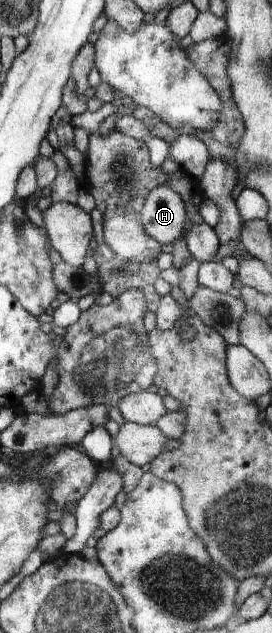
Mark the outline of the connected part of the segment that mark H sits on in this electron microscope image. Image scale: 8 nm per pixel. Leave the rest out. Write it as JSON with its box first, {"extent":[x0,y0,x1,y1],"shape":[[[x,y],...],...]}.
{"extent":[140,185,185,245],"shape":[[[169,185],[154,187],[140,213],[146,234],[161,245],[173,245],[184,234],[185,206]]]}

